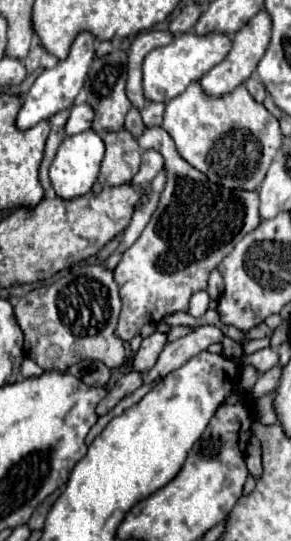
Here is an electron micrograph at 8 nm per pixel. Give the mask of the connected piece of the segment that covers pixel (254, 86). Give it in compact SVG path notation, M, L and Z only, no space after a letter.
M250 78L250 80L246 80L246 84L244 84L246 88L248 88L248 92L250 92L250 96L254 96L254 100L256 102L264 102L264 98L266 98L266 90L264 90L264 86L262 86L262 82L258 80L258 78Z

